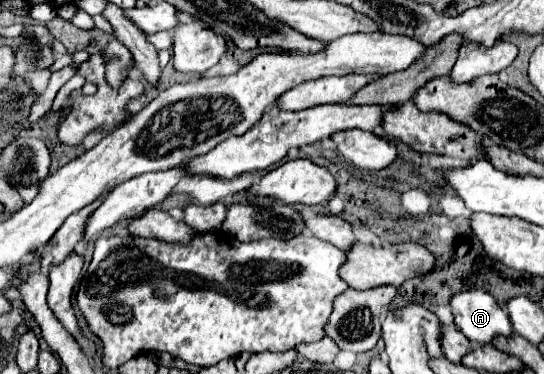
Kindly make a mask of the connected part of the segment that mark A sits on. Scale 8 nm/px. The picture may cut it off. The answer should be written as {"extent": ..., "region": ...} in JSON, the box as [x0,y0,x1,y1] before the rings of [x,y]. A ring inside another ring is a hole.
{"extent":[450,290,510,344],"region":[[[462,290],[450,298],[456,326],[472,344],[488,344],[494,336],[510,336],[508,312],[484,290]]]}

